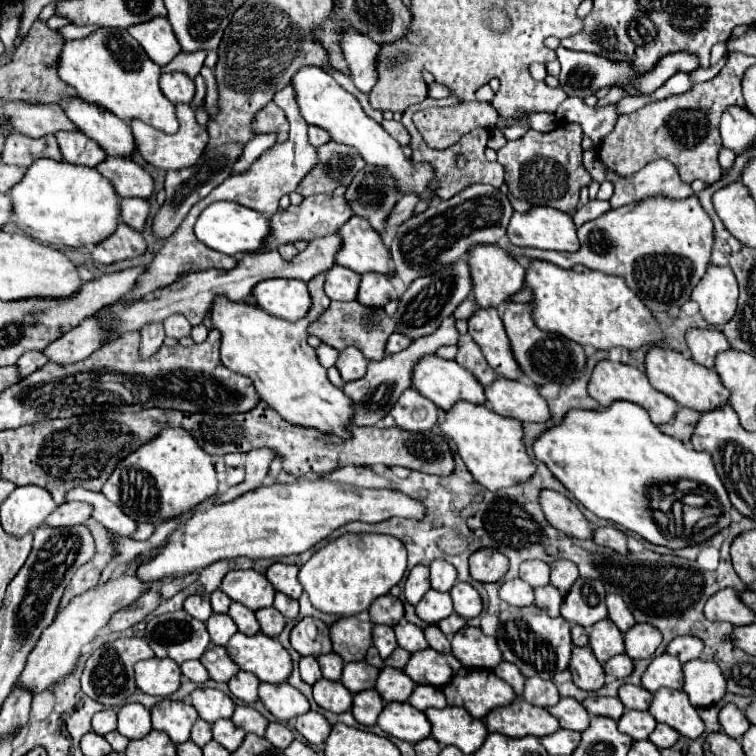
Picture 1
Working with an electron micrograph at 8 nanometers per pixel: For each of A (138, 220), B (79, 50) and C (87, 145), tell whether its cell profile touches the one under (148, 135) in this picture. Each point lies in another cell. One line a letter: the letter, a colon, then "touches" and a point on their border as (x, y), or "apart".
A: apart
B: touches (156, 127)
C: apart

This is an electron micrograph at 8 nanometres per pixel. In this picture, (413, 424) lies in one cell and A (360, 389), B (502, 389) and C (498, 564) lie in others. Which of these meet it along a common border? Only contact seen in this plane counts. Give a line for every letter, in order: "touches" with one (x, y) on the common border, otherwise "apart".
A: touches (398, 398)
B: apart
C: apart

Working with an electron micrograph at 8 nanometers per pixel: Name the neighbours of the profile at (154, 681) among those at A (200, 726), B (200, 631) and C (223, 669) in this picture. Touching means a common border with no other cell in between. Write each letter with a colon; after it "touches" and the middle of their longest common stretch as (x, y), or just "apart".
A: apart
B: touches (169, 658)
C: apart

